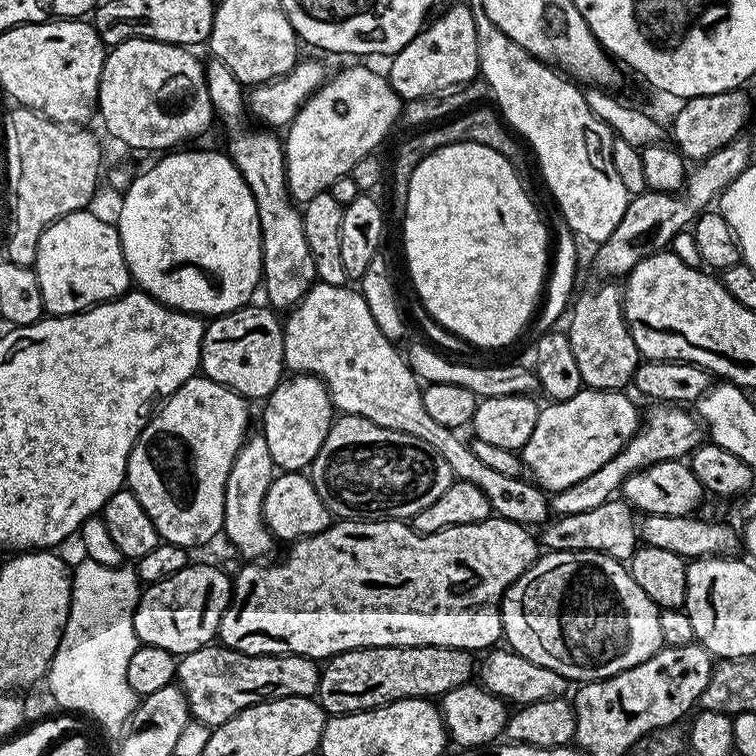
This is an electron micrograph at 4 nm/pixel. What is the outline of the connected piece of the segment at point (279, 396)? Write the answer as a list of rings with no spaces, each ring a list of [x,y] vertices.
[[[292,374],[287,378],[280,381],[280,385],[271,392],[268,396],[264,408],[264,428],[262,428],[262,434],[266,438],[266,446],[270,446],[270,458],[276,463],[277,469],[285,472],[299,472],[307,469],[311,465],[312,459],[318,454],[318,450],[322,450],[322,442],[326,442],[326,434],[330,430],[334,419],[334,409],[332,407],[332,399],[328,393],[328,387],[324,384],[324,381],[319,376],[309,376],[307,374]]]

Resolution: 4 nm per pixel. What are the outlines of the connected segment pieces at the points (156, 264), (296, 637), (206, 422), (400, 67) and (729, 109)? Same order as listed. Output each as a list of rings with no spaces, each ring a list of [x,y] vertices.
[[[172,150],[167,154],[161,155],[157,164],[152,164],[141,176],[136,176],[123,189],[124,201],[120,204],[120,220],[118,227],[120,230],[120,241],[122,242],[122,254],[126,258],[129,277],[138,283],[139,291],[146,292],[153,296],[159,304],[165,304],[167,308],[174,308],[178,312],[191,312],[194,316],[201,318],[215,318],[224,316],[227,312],[233,312],[245,307],[248,300],[262,284],[262,273],[264,270],[264,259],[260,249],[260,219],[258,210],[254,202],[254,194],[250,186],[242,178],[238,166],[232,161],[232,157],[220,152],[180,152],[184,150]]]
[[[361,518],[359,520],[345,520],[341,519],[339,522],[334,522],[329,526],[325,532],[319,532],[313,536],[303,536],[301,540],[295,541],[291,545],[292,548],[284,557],[281,558],[277,564],[264,564],[268,562],[248,562],[243,566],[244,569],[240,573],[235,573],[232,582],[232,601],[228,603],[228,609],[222,614],[222,622],[220,623],[220,631],[218,633],[219,643],[223,644],[225,648],[234,650],[235,652],[241,652],[242,654],[250,654],[251,656],[308,656],[314,661],[324,662],[333,656],[342,654],[343,652],[348,652],[352,648],[405,648],[406,646],[450,646],[451,648],[464,648],[470,653],[479,653],[479,648],[484,648],[483,650],[491,649],[493,646],[499,645],[502,640],[502,633],[504,631],[504,623],[500,617],[500,601],[503,600],[505,592],[511,584],[515,582],[524,573],[525,570],[531,568],[533,564],[536,563],[538,559],[538,540],[535,535],[531,536],[529,529],[523,524],[518,522],[510,522],[509,520],[502,520],[499,518],[489,518],[478,522],[477,524],[455,524],[449,528],[443,528],[437,532],[415,532],[412,529],[411,523],[394,520],[391,518]]]
[[[197,374],[173,396],[167,397],[141,430],[128,456],[126,488],[134,494],[134,498],[138,498],[138,502],[142,502],[142,510],[150,514],[150,522],[154,522],[163,543],[195,550],[199,544],[208,544],[216,535],[221,535],[226,478],[230,474],[230,466],[234,466],[238,450],[250,432],[247,407],[249,405],[244,397],[209,380],[203,374]]]
[[[460,2],[448,8],[436,21],[433,19],[402,50],[391,57],[392,64],[386,69],[390,86],[404,102],[420,102],[423,96],[435,97],[437,94],[455,90],[479,73],[477,31],[474,14],[467,3]]]
[[[744,90],[695,96],[679,105],[672,120],[672,140],[677,152],[688,162],[699,162],[717,152],[722,146],[737,139],[748,124],[752,112],[752,100]]]

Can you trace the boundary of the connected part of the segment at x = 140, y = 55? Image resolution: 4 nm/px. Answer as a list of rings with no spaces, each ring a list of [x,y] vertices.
[[[127,40],[115,45],[105,55],[96,99],[105,130],[128,148],[156,153],[202,135],[211,126],[212,116],[214,120],[214,109],[206,86],[205,65],[192,52],[157,40]]]

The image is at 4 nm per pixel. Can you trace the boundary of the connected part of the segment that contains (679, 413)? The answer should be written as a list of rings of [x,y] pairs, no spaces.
[[[652,406],[649,408],[652,409],[643,413],[640,426],[630,438],[630,442],[626,442],[623,450],[614,454],[614,458],[610,458],[610,462],[606,462],[602,470],[590,474],[590,478],[582,478],[582,482],[566,490],[551,493],[550,508],[557,517],[582,514],[582,510],[594,510],[594,506],[602,506],[621,491],[624,479],[630,473],[642,470],[659,460],[684,460],[702,443],[701,421],[691,411],[680,406]]]

